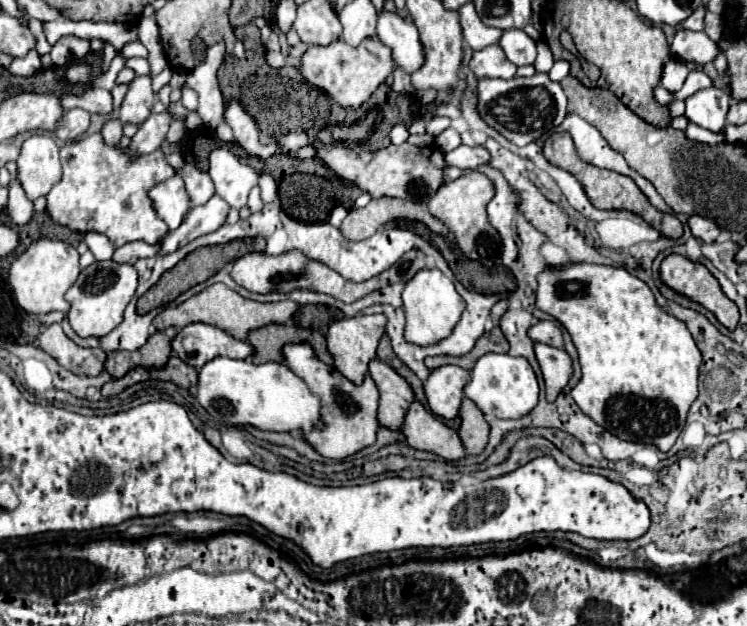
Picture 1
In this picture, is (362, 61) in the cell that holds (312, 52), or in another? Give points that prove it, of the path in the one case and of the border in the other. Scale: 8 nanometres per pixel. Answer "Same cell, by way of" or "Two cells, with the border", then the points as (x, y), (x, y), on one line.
Same cell, by way of (344, 75)

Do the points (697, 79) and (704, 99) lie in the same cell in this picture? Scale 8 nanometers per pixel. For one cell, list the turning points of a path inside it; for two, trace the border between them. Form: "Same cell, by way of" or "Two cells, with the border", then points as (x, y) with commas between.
Two cells, with the border (684, 101), (687, 100), (689, 96), (692, 96), (693, 94), (695, 94), (695, 92), (698, 92), (699, 90), (713, 87)

